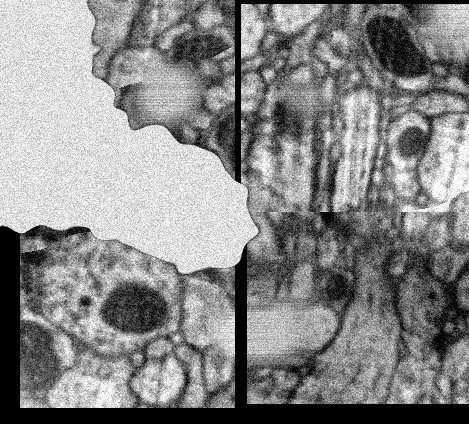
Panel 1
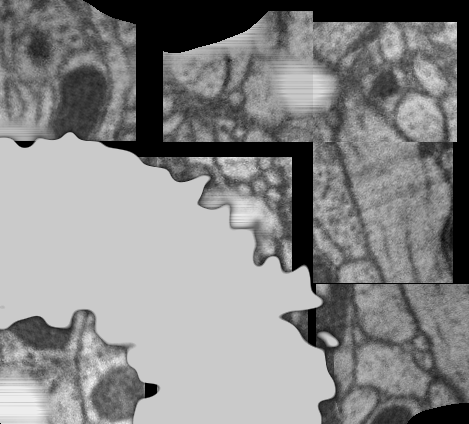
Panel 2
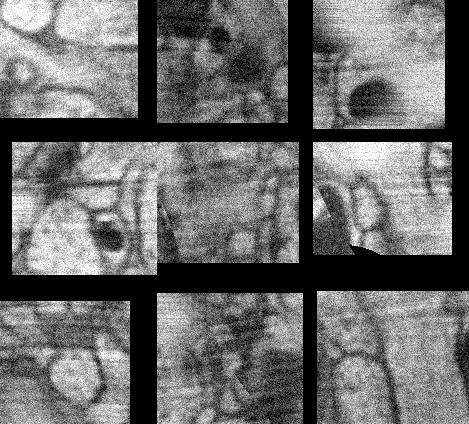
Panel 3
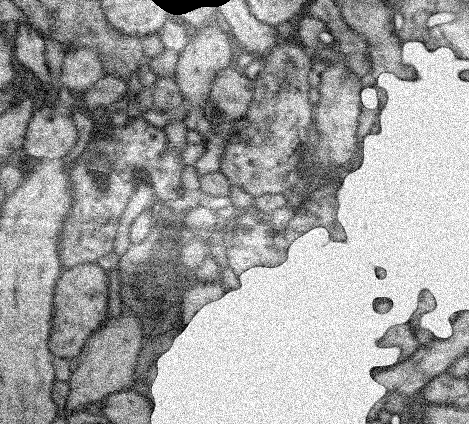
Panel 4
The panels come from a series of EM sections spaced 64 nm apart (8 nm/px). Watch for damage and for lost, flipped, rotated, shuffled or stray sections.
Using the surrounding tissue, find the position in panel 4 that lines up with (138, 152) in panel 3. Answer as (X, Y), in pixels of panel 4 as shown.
(357, 55)

